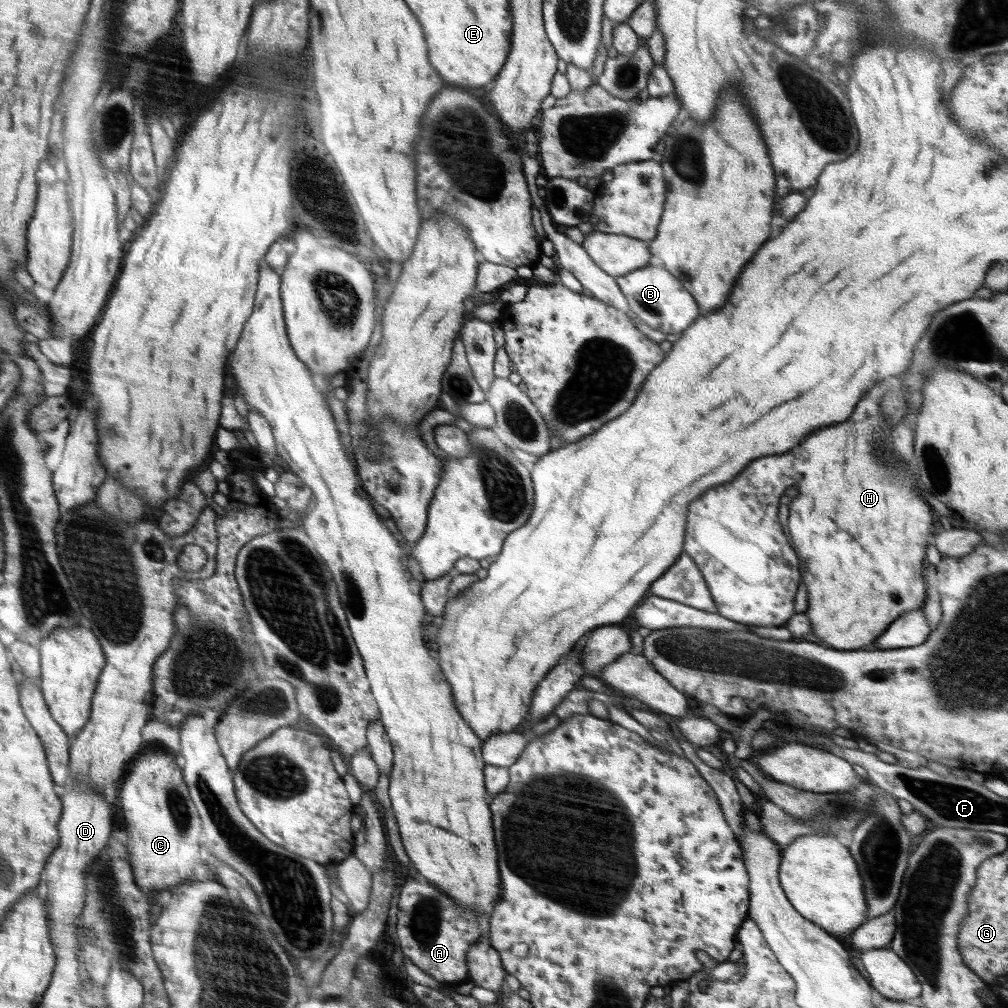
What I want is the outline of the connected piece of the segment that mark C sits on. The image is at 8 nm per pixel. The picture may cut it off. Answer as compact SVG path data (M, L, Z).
M146 752L135 757L130 767L129 775L120 784L117 793L117 804L120 816L124 822L124 829L128 834L125 842L130 858L134 883L140 892L148 896L156 896L159 892L169 891L184 880L194 880L195 867L202 864L204 855L200 848L202 839L202 820L198 815L196 805L189 795L187 784L183 781L182 765L178 755L172 752Z

